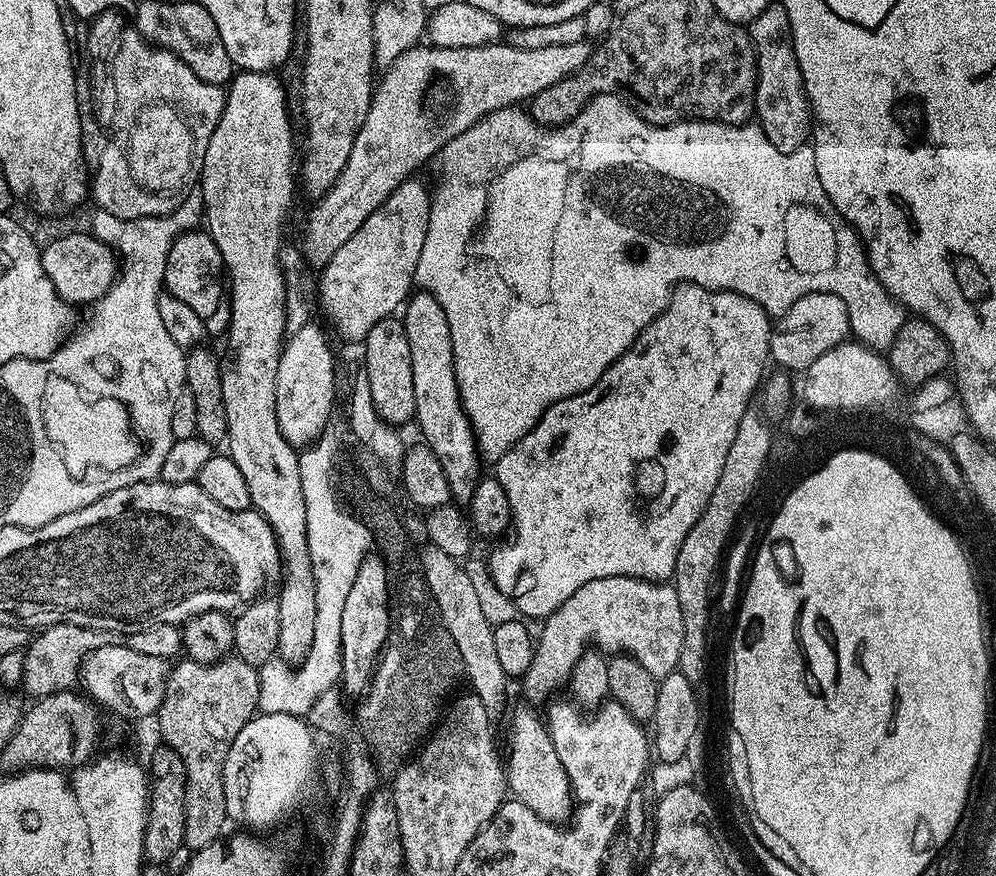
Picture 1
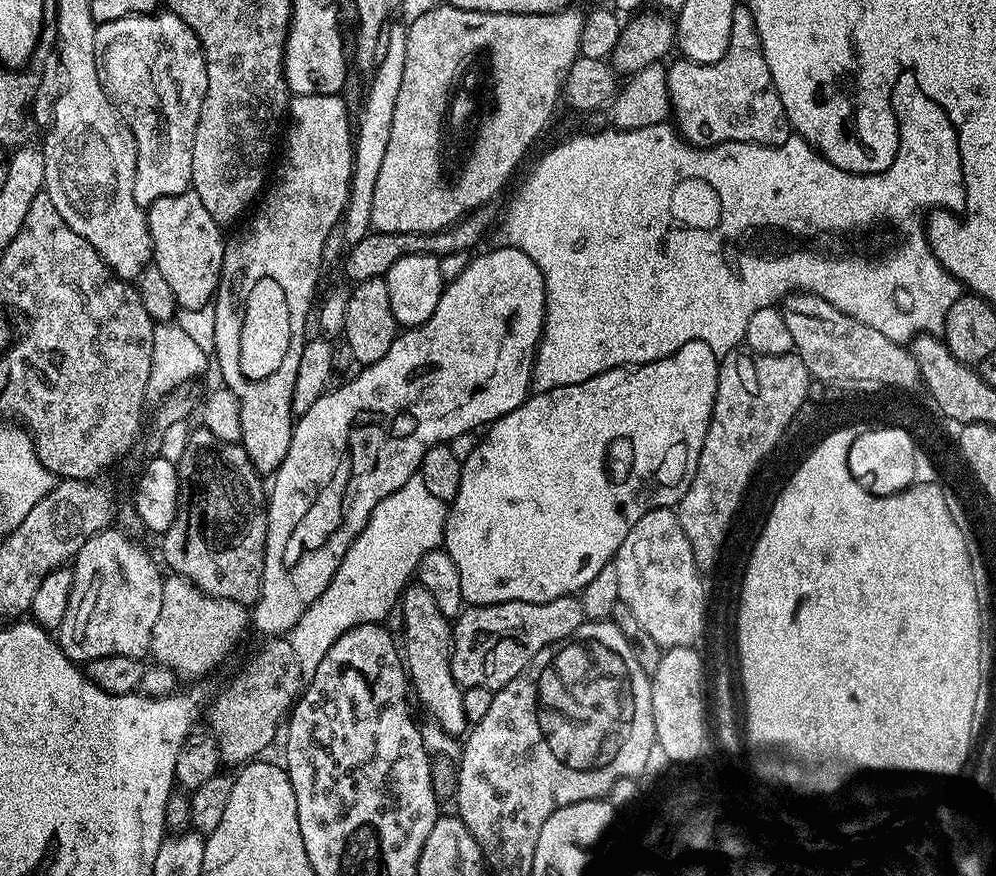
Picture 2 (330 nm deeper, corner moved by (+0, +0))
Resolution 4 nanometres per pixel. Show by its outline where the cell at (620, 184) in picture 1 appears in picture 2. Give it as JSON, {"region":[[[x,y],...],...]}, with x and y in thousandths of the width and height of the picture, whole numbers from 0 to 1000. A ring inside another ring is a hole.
{"region":[[[908,81],[898,94],[896,113],[902,116],[905,124],[912,123],[912,132],[905,131],[902,137],[904,171],[894,191],[870,199],[850,196],[837,189],[798,153],[792,154],[788,164],[778,167],[753,164],[749,160],[696,167],[688,162],[682,150],[671,139],[630,148],[590,151],[587,155],[574,155],[559,169],[552,170],[535,189],[534,197],[519,217],[506,247],[506,257],[498,265],[497,275],[499,280],[524,285],[524,290],[528,290],[528,295],[532,295],[532,299],[536,299],[546,314],[546,376],[542,378],[542,390],[538,394],[538,412],[532,418],[533,446],[551,447],[560,441],[588,436],[613,420],[664,411],[694,388],[709,390],[720,408],[725,408],[747,393],[749,372],[753,372],[753,363],[757,363],[760,354],[776,350],[798,332],[813,333],[845,354],[845,358],[874,372],[877,377],[882,377],[882,381],[890,381],[899,389],[912,390],[925,381],[947,380],[950,358],[954,358],[954,349],[958,349],[960,341],[966,337],[966,325],[945,304],[936,288],[926,247],[924,251],[924,241],[927,237],[964,240],[969,236],[964,168],[954,135],[946,121],[942,121],[942,116],[938,116],[926,98],[922,98],[922,89],[916,82]]]}

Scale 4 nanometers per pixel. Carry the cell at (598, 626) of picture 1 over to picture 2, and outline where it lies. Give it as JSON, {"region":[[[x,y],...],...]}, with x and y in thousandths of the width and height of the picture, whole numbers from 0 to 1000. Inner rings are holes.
{"region":[[[658,580],[645,587],[645,591],[637,596],[637,605],[633,605],[624,623],[620,623],[616,636],[622,688],[633,692],[645,719],[652,721],[653,728],[667,742],[683,740],[699,726],[706,693],[703,666],[682,596],[675,580]]]}

